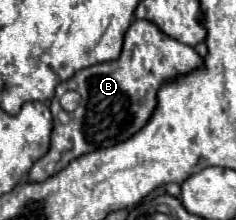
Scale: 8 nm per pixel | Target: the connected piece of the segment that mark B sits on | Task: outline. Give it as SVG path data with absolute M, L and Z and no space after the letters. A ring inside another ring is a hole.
M134 20L124 36L124 48L116 62L102 62L84 68L56 88L56 96L50 104L54 118L50 150L34 162L30 182L46 180L60 172L70 160L98 148L120 144L134 136L134 132L140 132L150 122L150 116L158 106L158 88L178 76L202 68L202 64L204 60L194 48L168 38L152 22ZM66 90L76 90L82 96L82 102L74 112L64 112L58 106L58 100Z

